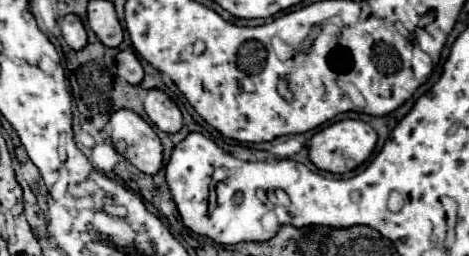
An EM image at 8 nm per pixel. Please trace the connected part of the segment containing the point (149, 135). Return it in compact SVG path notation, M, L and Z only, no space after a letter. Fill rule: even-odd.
M118 109L110 117L114 149L142 173L154 175L162 167L162 143L154 129L134 111Z

